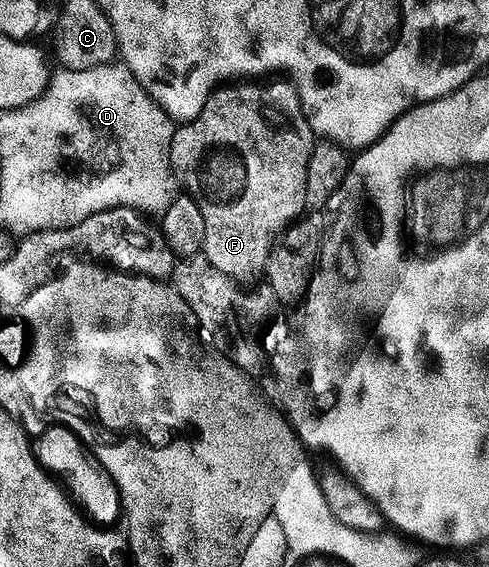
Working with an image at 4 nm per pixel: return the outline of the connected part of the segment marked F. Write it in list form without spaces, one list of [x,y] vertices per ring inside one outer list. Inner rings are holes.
[[[286,77],[271,79],[274,79],[271,83],[262,83],[266,81],[230,81],[225,85],[215,87],[208,97],[208,101],[204,101],[204,109],[200,109],[200,113],[196,113],[196,117],[179,122],[175,126],[172,145],[170,146],[170,164],[174,170],[175,180],[181,186],[182,183],[186,186],[183,187],[185,194],[194,198],[196,205],[200,205],[200,214],[204,216],[204,245],[202,251],[206,259],[212,261],[212,265],[216,265],[216,269],[220,269],[222,273],[228,273],[230,277],[239,281],[254,278],[254,280],[257,280],[265,272],[268,253],[271,245],[274,244],[274,240],[278,237],[278,232],[283,227],[293,223],[307,210],[306,194],[302,182],[308,178],[308,157],[312,157],[316,136],[308,125],[306,114],[302,111],[302,102],[298,96],[298,91],[294,88],[294,84]],[[270,163],[298,163],[298,171],[294,167],[288,168],[287,171],[281,171],[278,167],[270,168]]]

